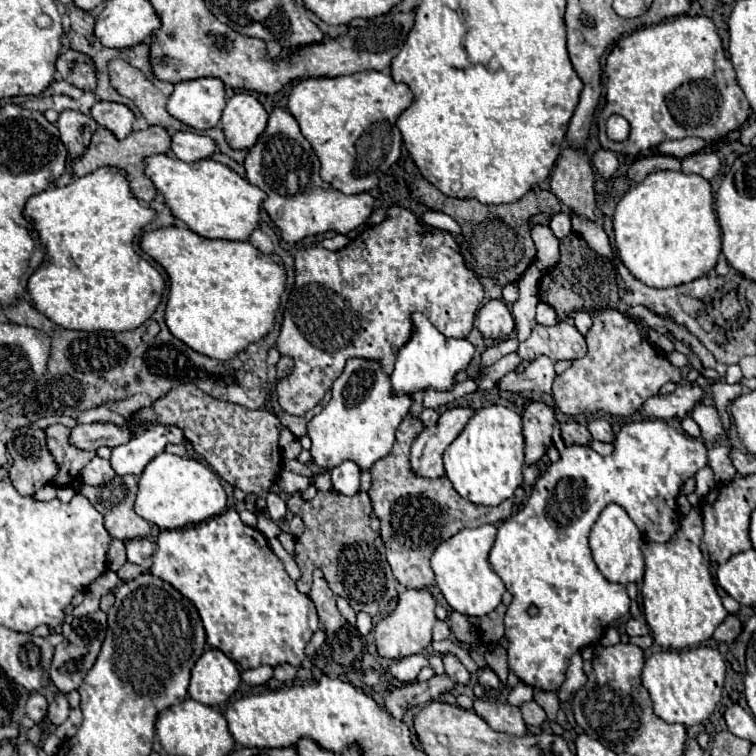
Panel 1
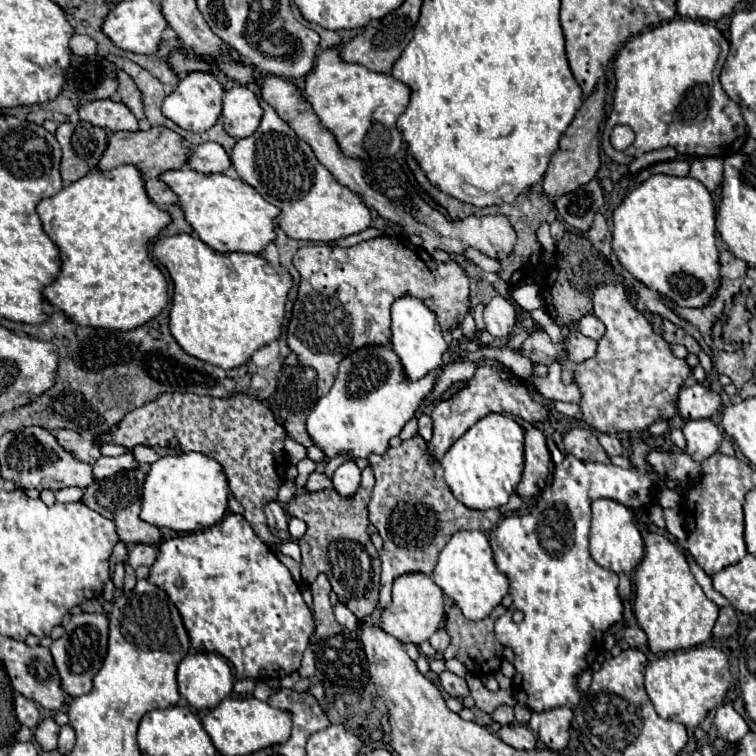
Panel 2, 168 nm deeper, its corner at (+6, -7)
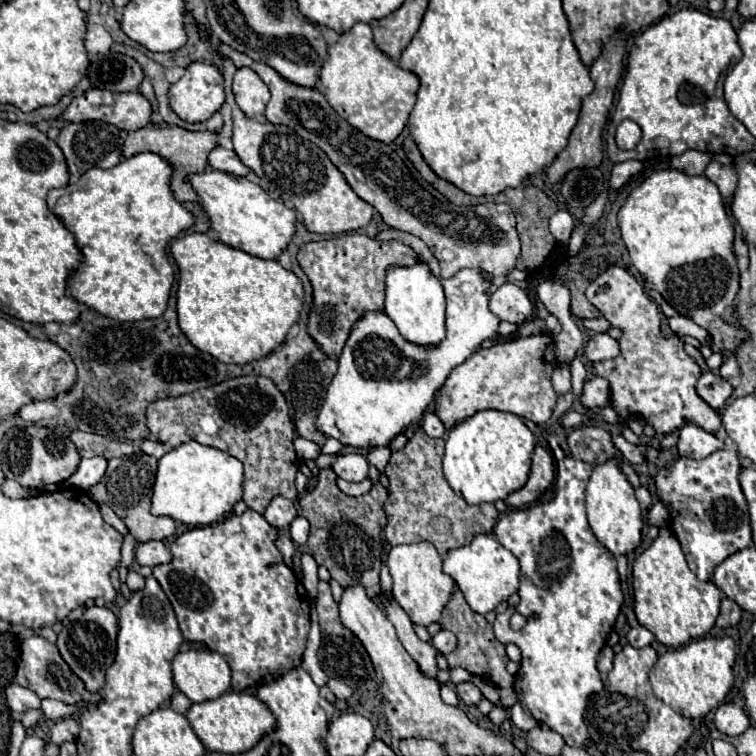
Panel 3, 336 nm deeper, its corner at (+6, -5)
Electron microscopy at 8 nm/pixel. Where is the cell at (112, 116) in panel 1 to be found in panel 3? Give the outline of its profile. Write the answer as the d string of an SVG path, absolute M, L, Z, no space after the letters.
M86 90L82 96L74 98L72 104L66 108L62 118L66 122L88 122L88 120L102 120L106 124L114 124L120 130L140 130L150 124L152 106L150 102L138 92L110 92L110 90Z

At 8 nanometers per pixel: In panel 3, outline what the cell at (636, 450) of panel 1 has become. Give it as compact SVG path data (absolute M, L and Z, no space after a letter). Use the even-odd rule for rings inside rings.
M564 458L562 462L558 462L554 500L538 506L510 510L494 526L496 540L520 562L520 604L496 616L494 634L498 640L504 640L504 644L516 644L522 652L522 662L514 684L516 690L520 690L522 694L520 702L532 712L538 722L544 722L548 728L558 732L568 746L584 746L588 742L588 730L584 726L586 700L602 686L602 678L596 670L596 660L622 606L616 558L608 554L608 550L604 550L600 542L596 542L586 520L584 490L592 470L594 464L576 458ZM512 612L520 612L526 618L526 626L518 632L514 632L508 624Z

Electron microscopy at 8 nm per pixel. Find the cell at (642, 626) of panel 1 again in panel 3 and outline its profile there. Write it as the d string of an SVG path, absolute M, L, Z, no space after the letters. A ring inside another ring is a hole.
M632 628L630 632L628 632L628 642L630 644L634 644L636 648L642 648L642 646L648 646L652 640L654 640L654 636L652 636L652 632L650 630L646 630L646 628ZM632 636L636 638L636 640L632 640Z

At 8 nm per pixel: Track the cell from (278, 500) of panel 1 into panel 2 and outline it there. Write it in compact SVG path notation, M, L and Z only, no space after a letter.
M270 502L266 508L266 518L268 518L268 526L272 530L286 530L288 528L288 514L284 510L284 506L280 502Z

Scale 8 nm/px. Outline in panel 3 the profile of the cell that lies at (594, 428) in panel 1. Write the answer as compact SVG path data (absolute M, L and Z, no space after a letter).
M622 434L612 436L612 444L614 444L614 448L622 454L622 458L628 460L630 464L640 464L640 462L644 460L644 456L642 456L642 452L638 450L638 446L626 442L626 438L624 438Z

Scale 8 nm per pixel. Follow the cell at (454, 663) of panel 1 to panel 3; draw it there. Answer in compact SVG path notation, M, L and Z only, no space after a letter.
M462 682L462 684L458 684L458 686L456 686L456 692L458 692L460 700L462 700L464 704L468 704L468 706L478 704L480 698L482 698L480 690L478 690L472 682Z

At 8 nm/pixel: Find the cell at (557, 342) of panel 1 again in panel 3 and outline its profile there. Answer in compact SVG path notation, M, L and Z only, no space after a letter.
M597 333L594 338L590 338L585 346L585 355L592 362L600 362L600 360L610 360L618 354L618 346L616 340L610 338L607 333Z

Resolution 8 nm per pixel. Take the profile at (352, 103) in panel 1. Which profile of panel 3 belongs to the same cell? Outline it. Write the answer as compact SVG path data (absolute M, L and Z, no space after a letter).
M356 24L344 32L338 42L328 46L328 58L322 64L318 88L336 114L350 126L358 128L372 140L392 144L404 130L416 104L418 78L412 72L398 68L374 46L368 24Z

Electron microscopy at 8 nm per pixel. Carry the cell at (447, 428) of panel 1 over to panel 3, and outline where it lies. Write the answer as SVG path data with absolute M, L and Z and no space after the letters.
M548 334L500 340L488 350L474 352L466 362L450 372L436 396L436 416L442 420L446 430L488 408L512 412L534 424L544 424L550 420L556 404L556 392L550 382L554 364L554 340Z

